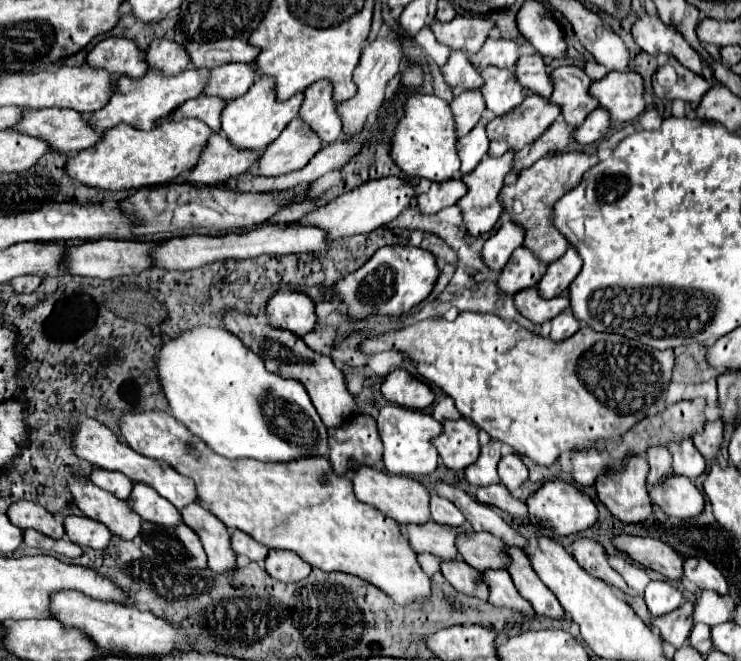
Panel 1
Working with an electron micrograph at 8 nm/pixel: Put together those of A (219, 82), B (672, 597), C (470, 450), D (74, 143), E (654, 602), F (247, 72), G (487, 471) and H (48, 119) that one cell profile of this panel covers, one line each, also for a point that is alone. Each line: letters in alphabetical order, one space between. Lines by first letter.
A F
B E
C
D H
G

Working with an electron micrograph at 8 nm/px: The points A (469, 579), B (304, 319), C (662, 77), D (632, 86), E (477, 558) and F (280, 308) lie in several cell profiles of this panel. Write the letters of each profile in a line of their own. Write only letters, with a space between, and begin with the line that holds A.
A
B F
C
D
E

